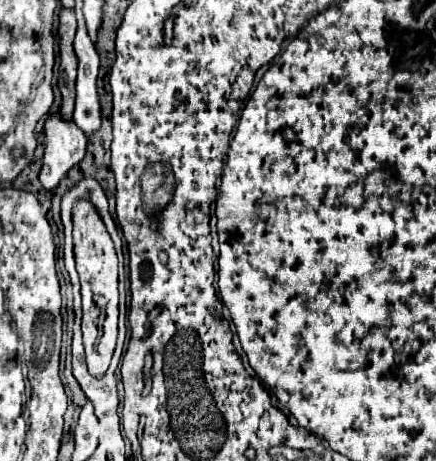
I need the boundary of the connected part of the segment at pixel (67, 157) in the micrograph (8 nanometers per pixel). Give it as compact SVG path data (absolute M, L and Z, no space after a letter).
M53 115L45 123L45 155L39 181L45 191L53 193L59 181L71 167L81 163L85 157L87 139L79 127L71 121L61 121L61 115Z

